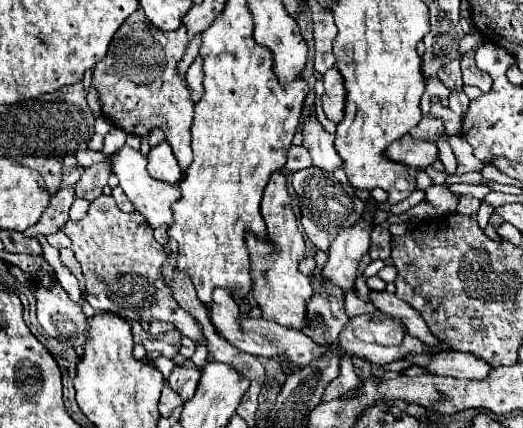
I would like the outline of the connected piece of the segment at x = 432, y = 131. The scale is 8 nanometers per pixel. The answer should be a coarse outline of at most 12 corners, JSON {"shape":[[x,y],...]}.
{"shape":[[425,114],[409,132],[417,140],[449,138],[441,118]]}

